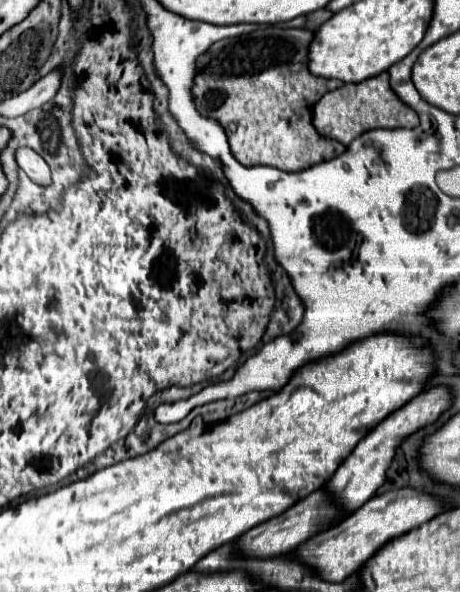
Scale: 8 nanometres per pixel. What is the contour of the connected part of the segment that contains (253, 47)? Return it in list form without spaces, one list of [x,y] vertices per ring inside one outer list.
[[[264,26],[244,36],[220,40],[218,44],[212,44],[212,48],[208,48],[198,58],[198,74],[194,78],[194,88],[192,88],[194,102],[200,114],[206,114],[222,122],[228,134],[232,154],[244,166],[266,164],[278,170],[298,172],[316,162],[330,160],[346,150],[340,142],[318,134],[318,130],[312,124],[312,110],[316,102],[326,92],[342,86],[340,80],[326,80],[310,74],[308,52],[312,40],[314,40],[314,32],[306,28],[282,30],[278,26]]]

